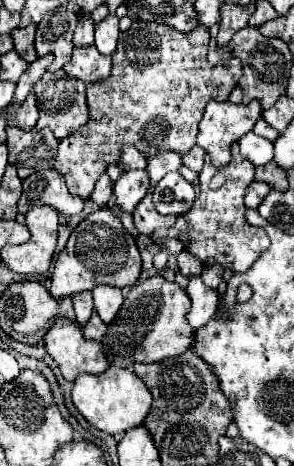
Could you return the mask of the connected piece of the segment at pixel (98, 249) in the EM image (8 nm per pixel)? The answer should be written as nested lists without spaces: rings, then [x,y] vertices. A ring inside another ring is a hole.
[[[101,208],[89,214],[85,220],[81,220],[71,232],[65,250],[55,262],[49,292],[53,298],[65,298],[75,292],[93,290],[99,284],[109,284],[117,288],[133,286],[139,278],[139,272],[141,254],[135,238],[129,232],[125,232],[121,220],[109,208]]]

